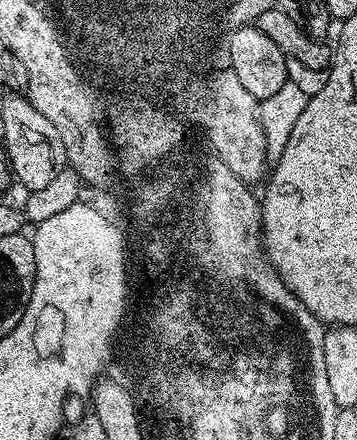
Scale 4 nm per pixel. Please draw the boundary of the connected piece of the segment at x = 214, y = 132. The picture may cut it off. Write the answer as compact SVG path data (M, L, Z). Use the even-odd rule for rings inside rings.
M231 72L216 78L198 109L197 119L206 126L226 167L246 183L262 182L269 169L269 154L265 131L259 121L259 102L240 86L241 79L233 77Z

